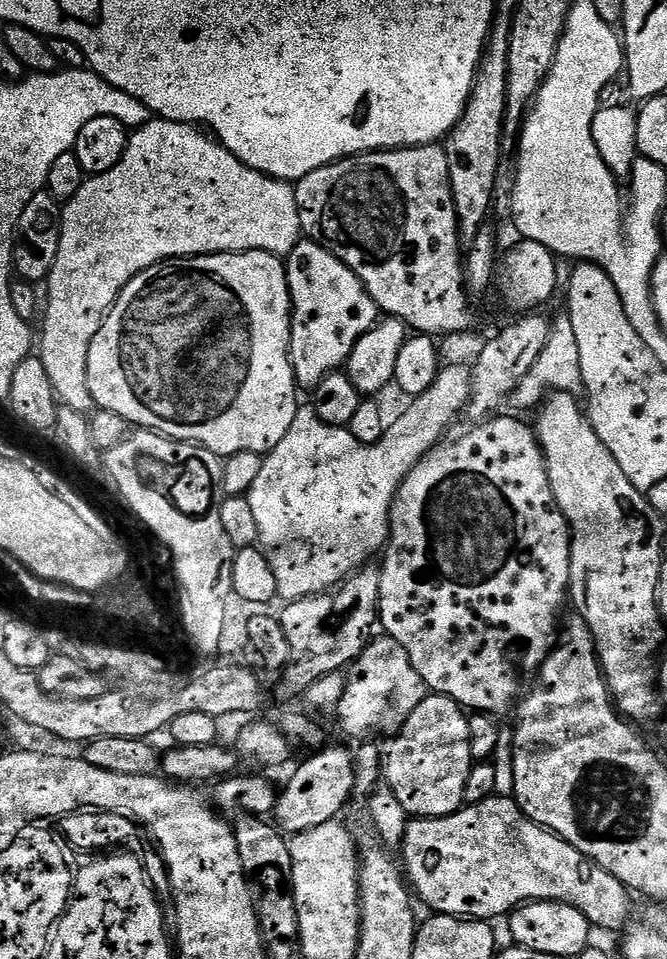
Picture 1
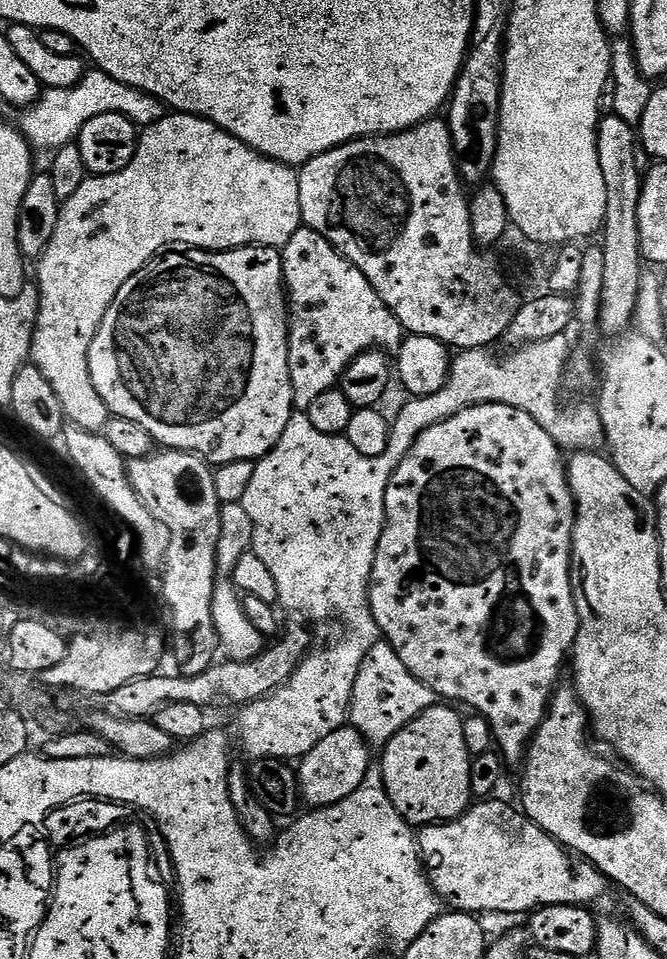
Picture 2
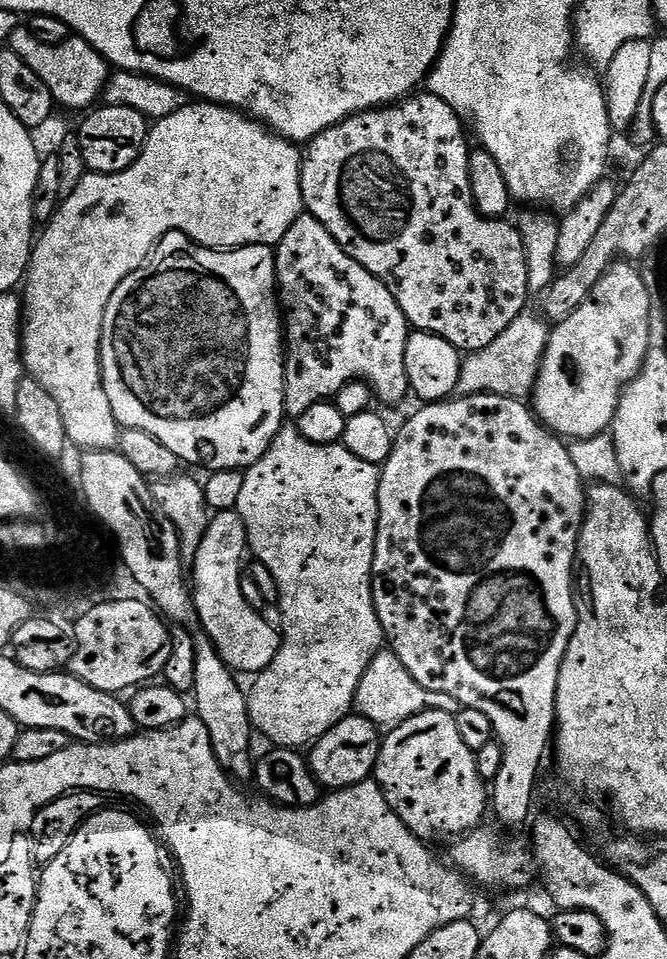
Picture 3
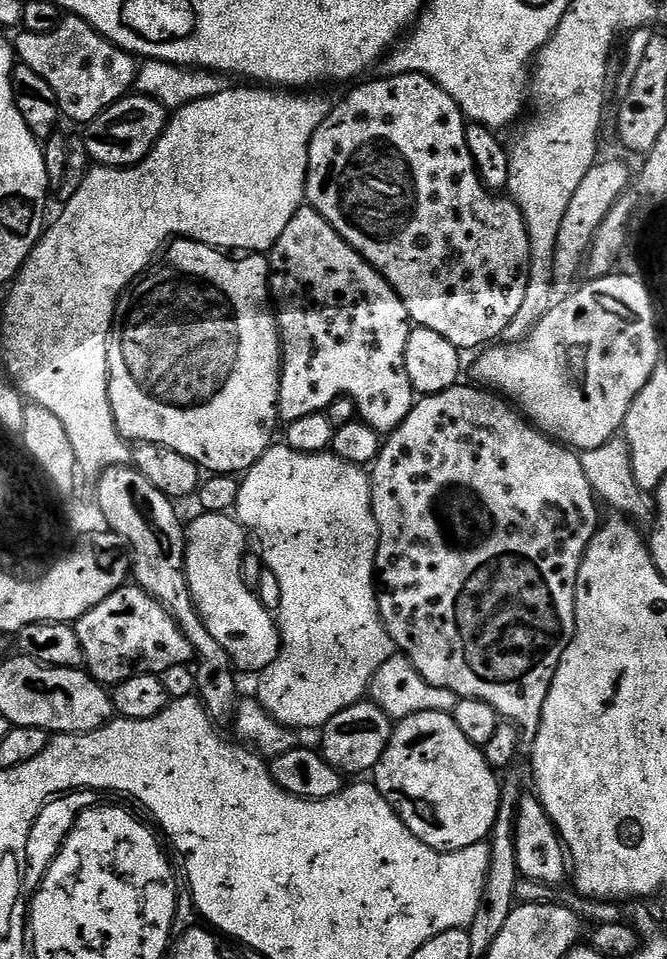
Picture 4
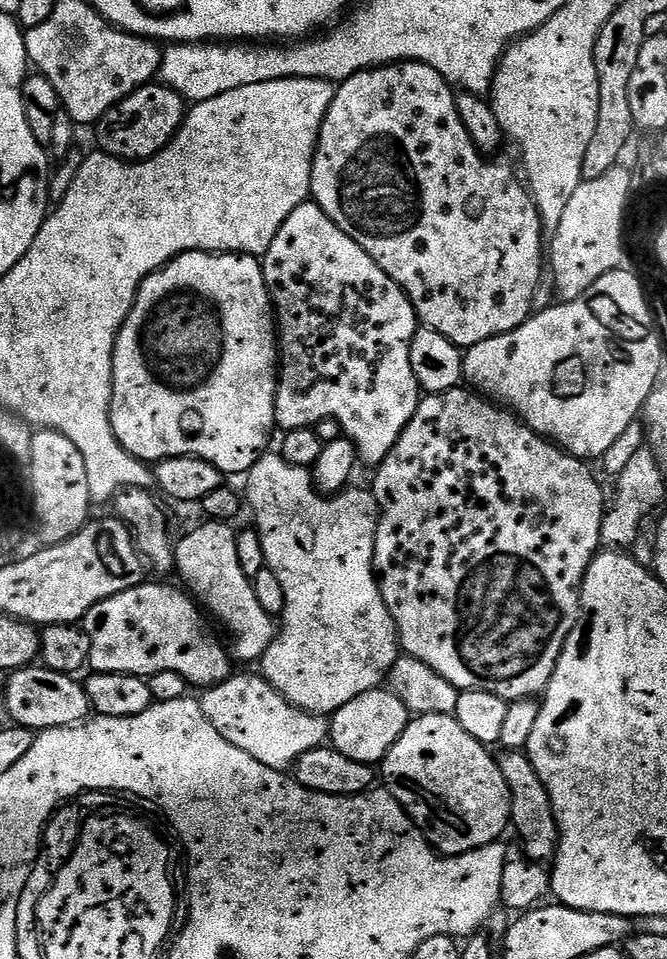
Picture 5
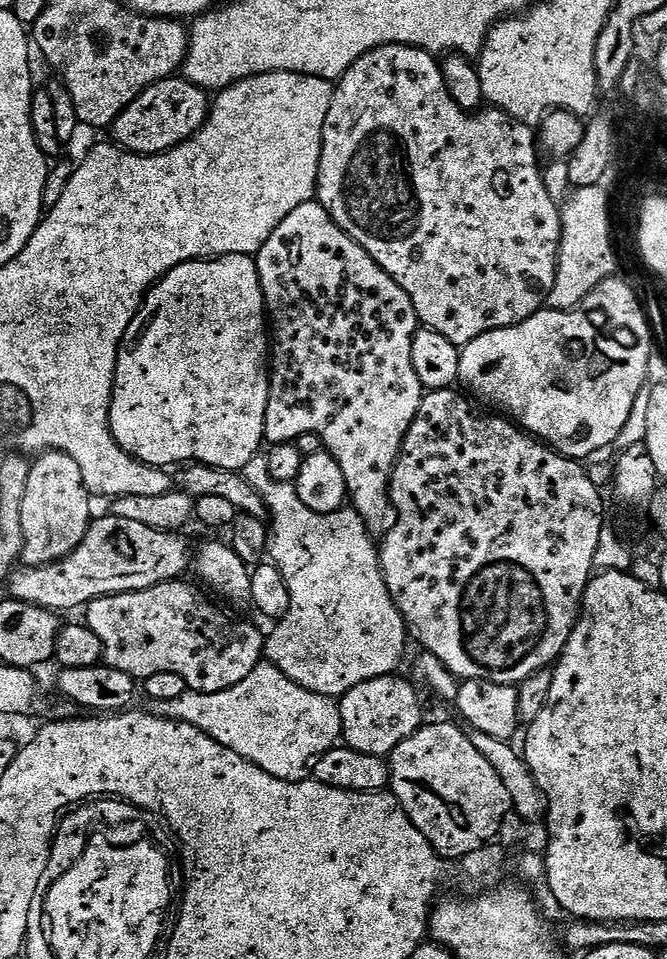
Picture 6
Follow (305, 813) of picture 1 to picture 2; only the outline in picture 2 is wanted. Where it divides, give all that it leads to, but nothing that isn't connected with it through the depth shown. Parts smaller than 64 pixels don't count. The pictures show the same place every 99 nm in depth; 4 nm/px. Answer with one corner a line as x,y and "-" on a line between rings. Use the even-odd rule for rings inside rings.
345,726
326,734
318,746
304,753
298,764
303,803
313,809
328,808
331,804
350,798
350,794
354,794
354,790
358,790
358,786
362,786
362,782
370,775
368,752
370,746
356,728

